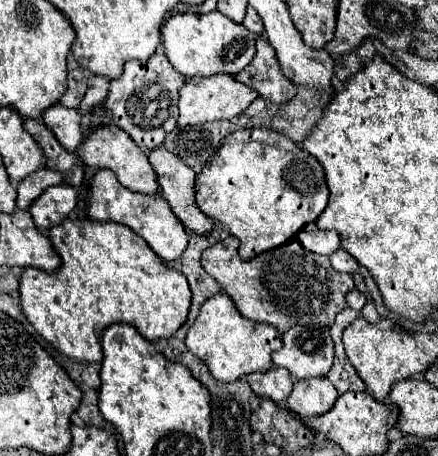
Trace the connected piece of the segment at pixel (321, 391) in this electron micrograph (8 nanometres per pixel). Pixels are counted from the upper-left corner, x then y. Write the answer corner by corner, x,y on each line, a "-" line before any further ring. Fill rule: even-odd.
304,378
294,382
294,390
286,400
286,408
298,414
300,418
306,416
320,416
328,412
338,398
338,390
326,378

